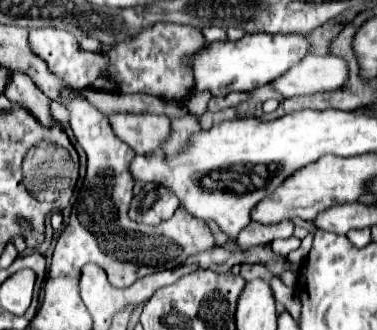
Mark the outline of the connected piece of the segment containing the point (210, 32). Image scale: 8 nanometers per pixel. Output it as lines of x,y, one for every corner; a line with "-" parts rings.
216,26
203,28
202,33
208,43
211,43
214,41
224,41
227,38
227,34
225,30

